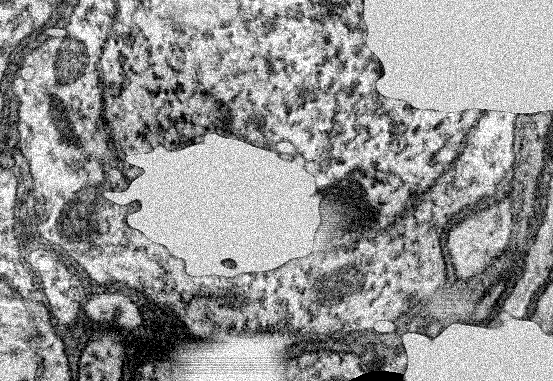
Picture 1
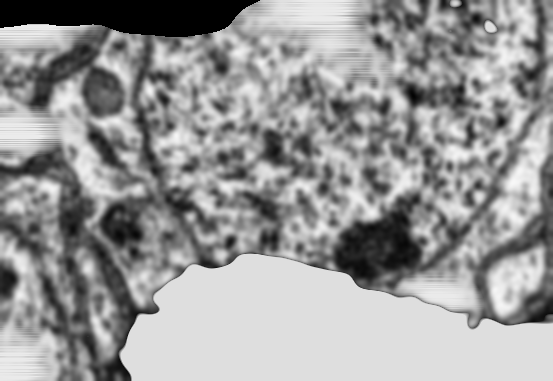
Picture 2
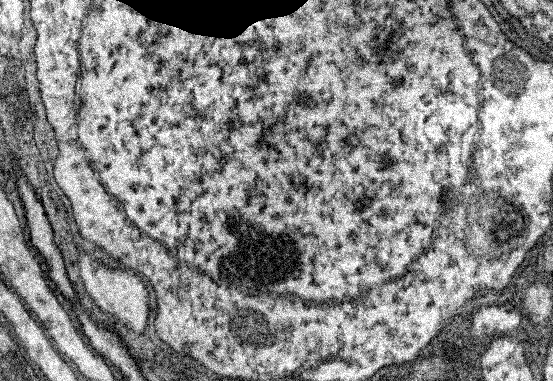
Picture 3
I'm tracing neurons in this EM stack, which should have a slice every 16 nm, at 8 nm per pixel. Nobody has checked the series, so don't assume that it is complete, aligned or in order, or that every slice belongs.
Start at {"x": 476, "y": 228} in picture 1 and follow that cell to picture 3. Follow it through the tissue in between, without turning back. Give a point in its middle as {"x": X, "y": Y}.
{"x": 118, "y": 293}

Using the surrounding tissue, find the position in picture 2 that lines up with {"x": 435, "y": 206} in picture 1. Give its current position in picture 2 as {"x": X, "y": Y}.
{"x": 471, "y": 247}

